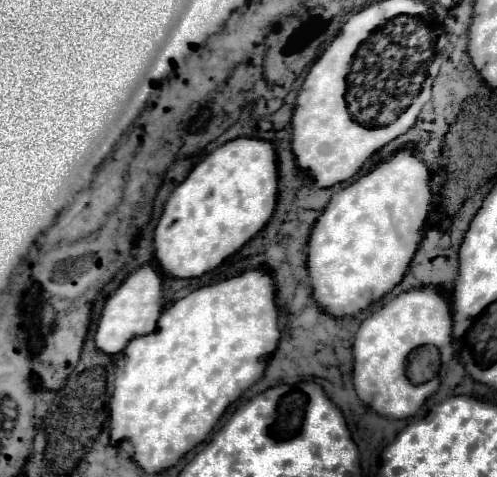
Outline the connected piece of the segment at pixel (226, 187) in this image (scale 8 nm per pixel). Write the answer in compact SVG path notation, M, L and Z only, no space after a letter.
M239 137L209 153L171 193L155 227L153 247L161 271L175 279L201 277L249 243L271 219L277 199L273 145Z

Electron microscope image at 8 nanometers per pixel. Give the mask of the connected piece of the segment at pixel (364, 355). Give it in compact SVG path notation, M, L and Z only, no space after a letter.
M435 287L405 291L359 325L353 341L353 387L357 397L377 415L391 419L413 417L425 399L437 391L439 377L419 387L411 385L405 377L405 359L421 345L435 345L441 351L443 365L451 361L453 351L449 303Z

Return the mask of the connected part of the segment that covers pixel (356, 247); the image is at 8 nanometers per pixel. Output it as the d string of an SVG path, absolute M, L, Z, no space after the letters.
M409 151L395 153L391 159L385 159L365 177L335 193L321 217L317 219L309 237L307 271L313 299L317 301L317 305L333 317L349 317L367 309L371 303L379 301L385 293L389 293L403 279L409 261L417 251L429 207L429 171Z

